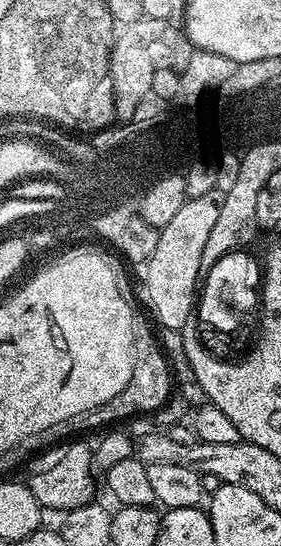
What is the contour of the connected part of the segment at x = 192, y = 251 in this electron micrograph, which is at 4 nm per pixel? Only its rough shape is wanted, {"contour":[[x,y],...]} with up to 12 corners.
{"contour":[[187,198],[147,260],[147,300],[167,328],[197,307],[220,201]]}

